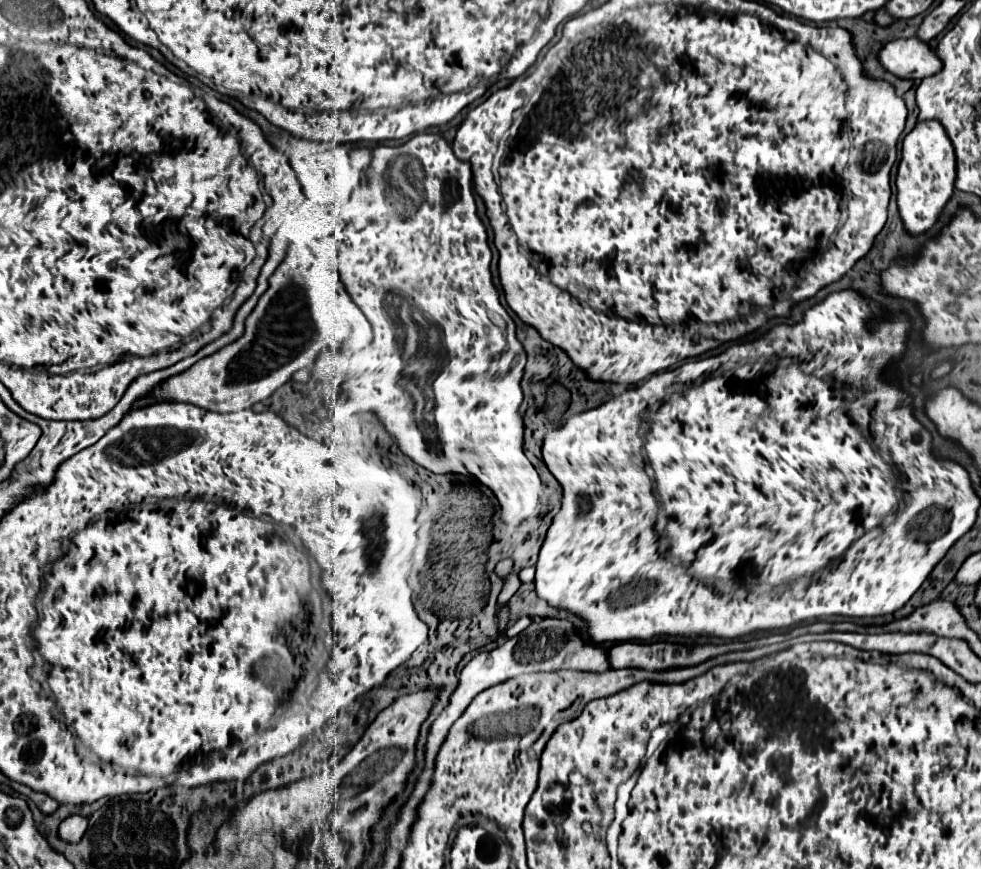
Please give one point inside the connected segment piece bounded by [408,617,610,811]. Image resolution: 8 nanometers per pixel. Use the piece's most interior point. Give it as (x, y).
(553, 644)

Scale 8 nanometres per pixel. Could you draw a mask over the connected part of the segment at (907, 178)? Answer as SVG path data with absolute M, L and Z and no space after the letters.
M936 119L920 121L902 141L902 161L898 165L898 177L896 177L898 209L904 227L910 233L924 233L936 223L942 207L952 197L954 179L956 179L956 155L946 129Z

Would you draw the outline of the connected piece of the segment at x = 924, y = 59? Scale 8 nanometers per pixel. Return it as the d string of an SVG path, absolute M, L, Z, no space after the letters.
M918 37L896 39L880 51L882 65L902 79L924 79L942 69L936 51Z

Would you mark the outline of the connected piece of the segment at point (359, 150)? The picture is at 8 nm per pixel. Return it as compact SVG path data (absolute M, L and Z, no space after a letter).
M356 147L350 151L350 165L358 171L364 171L366 165L372 161L372 149L370 147Z

